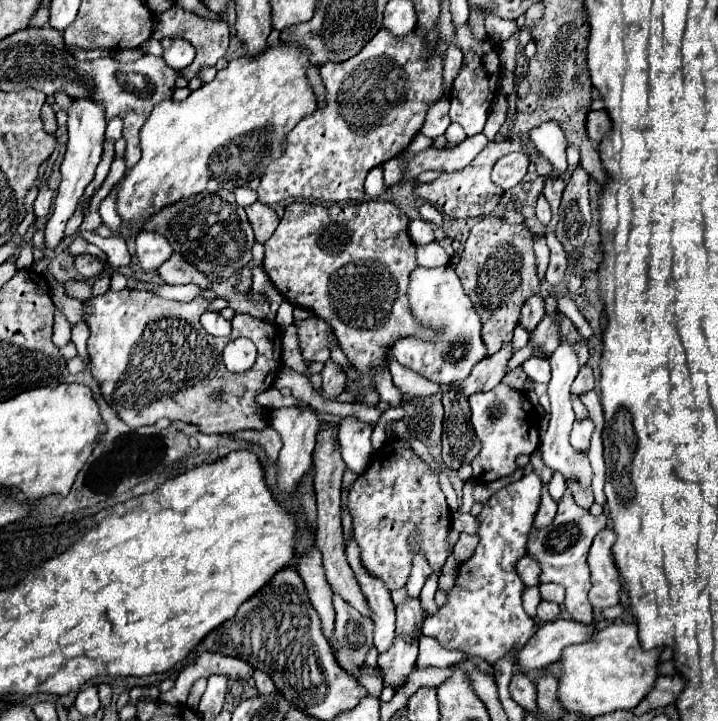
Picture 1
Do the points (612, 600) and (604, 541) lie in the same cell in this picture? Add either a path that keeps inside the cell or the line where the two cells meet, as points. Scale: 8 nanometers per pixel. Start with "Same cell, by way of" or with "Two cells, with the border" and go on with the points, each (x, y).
Same cell, by way of (598, 570)

